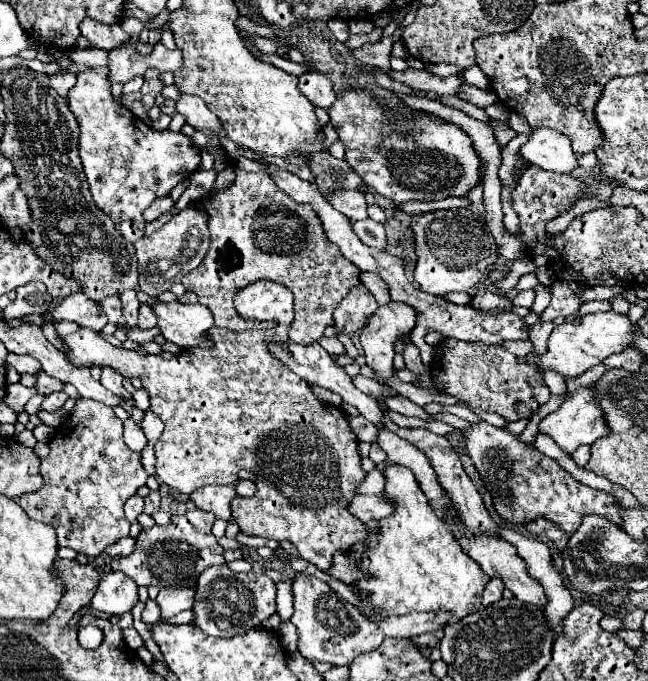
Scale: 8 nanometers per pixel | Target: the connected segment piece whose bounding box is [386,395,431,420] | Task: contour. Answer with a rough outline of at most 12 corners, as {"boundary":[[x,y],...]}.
{"boundary":[[398,395],[386,400],[388,407],[405,416],[431,420],[420,406]]}

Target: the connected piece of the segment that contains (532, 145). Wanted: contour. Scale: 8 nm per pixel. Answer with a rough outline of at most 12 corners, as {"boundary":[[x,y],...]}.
{"boundary":[[551,128],[531,130],[521,156],[559,174],[577,168],[569,138]]}

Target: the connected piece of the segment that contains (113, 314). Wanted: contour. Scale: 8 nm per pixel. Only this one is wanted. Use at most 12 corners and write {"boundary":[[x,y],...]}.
{"boundary":[[107,296],[99,302],[109,322],[127,326],[121,316],[119,296]]}

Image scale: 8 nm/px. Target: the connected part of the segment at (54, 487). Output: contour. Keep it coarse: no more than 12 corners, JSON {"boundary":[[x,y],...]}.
{"boundary":[[77,398],[19,496],[59,546],[99,556],[129,534],[147,480],[113,408]]}

